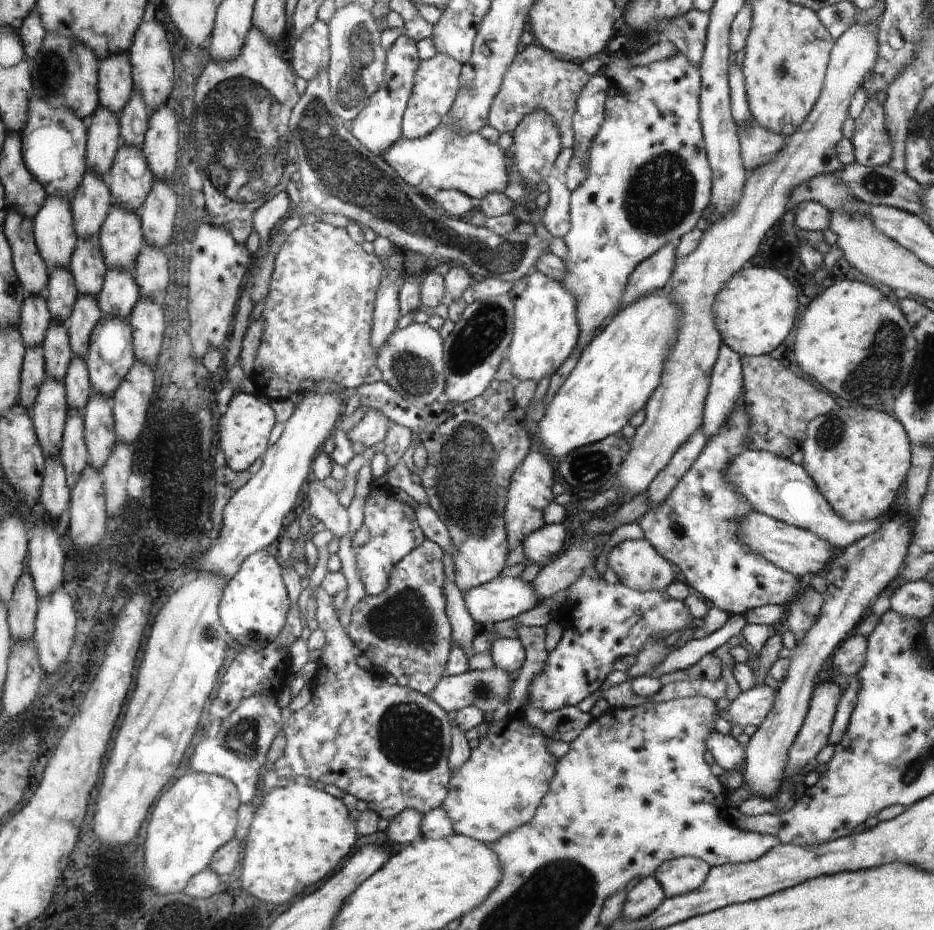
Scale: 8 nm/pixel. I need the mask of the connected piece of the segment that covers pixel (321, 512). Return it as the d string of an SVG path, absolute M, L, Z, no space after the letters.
M311 481L304 499L305 507L310 510L309 516L318 518L320 528L331 530L338 538L348 534L348 513L322 481Z

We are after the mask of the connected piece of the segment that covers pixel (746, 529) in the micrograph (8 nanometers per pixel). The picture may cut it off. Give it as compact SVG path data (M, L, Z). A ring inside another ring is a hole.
M756 511L748 512L747 516L743 517L739 529L739 539L751 549L758 551L776 567L803 579L821 575L837 553L830 543L817 534L787 525L784 521Z

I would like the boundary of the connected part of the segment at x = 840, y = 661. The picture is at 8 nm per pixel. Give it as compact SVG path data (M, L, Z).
M854 633L850 634L834 650L833 669L842 672L846 677L851 674L856 675L864 664L866 649L867 637Z

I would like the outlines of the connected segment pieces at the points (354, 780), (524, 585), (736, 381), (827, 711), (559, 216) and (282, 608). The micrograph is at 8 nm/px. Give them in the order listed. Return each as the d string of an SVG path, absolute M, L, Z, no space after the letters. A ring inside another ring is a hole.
M321 586L314 593L316 598L316 620L325 632L324 657L317 664L313 680L312 700L300 710L289 712L283 731L286 747L283 756L274 763L279 779L286 783L297 776L310 780L320 780L325 785L337 786L358 800L364 800L369 809L380 818L392 820L409 809L422 816L442 806L446 798L449 780L452 778L449 754L452 750L452 725L450 714L424 693L399 685L389 684L382 678L370 678L367 670L362 670L352 654L352 639L342 628L333 598Z
M498 577L464 593L466 608L480 627L512 619L539 604L539 594L530 581Z
M723 342L716 366L713 368L709 394L705 400L704 418L701 422L709 440L725 425L737 407L742 391L744 386L741 356Z
M830 676L816 684L810 699L809 709L804 719L802 728L796 735L794 744L789 750L788 764L786 769L786 777L792 777L794 782L800 780L799 770L803 769L810 758L814 758L827 744L831 726L835 719L838 703L845 694L845 688L840 687Z
M555 174L546 177L548 184L548 203L541 214L541 222L554 238L564 238L571 227L569 200L571 192L564 184L563 178Z
M267 551L255 552L245 560L236 575L229 578L220 602L221 623L234 637L235 648L250 647L259 651L280 634L290 608L289 591L282 582L280 566Z

